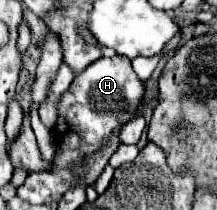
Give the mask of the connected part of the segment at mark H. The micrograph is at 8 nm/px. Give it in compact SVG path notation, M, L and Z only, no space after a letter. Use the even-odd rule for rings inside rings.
M115 54L113 58L95 60L79 78L73 80L71 88L63 94L59 102L59 120L55 124L55 166L69 168L83 160L83 156L91 154L103 144L103 138L127 122L127 114L135 110L135 102L143 98L143 84L133 72L131 60Z

